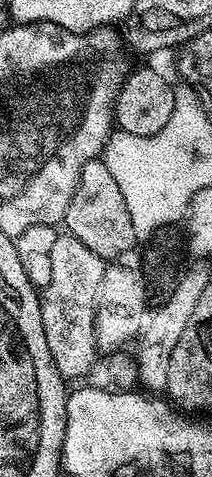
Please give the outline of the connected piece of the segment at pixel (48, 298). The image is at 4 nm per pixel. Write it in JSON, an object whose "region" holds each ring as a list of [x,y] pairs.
{"region":[[[68,233],[58,234],[51,250],[51,281],[40,292],[39,298],[47,349],[51,349],[55,369],[66,381],[83,378],[99,356],[95,317],[99,281],[103,281],[106,266],[106,260],[91,253],[79,237]]]}

